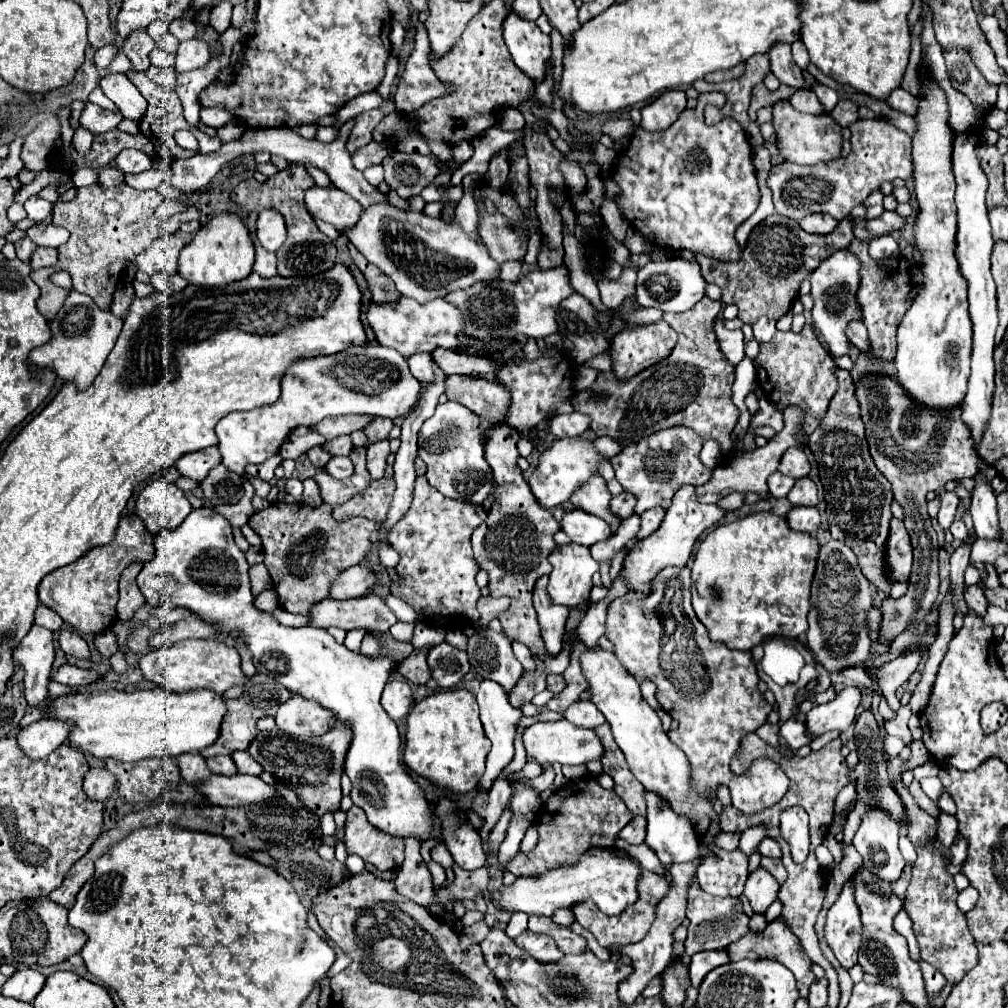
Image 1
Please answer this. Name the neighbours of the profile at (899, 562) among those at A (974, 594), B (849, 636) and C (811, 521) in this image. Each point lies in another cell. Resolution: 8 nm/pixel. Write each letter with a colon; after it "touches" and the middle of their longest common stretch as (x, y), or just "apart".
A: apart
B: apart
C: apart

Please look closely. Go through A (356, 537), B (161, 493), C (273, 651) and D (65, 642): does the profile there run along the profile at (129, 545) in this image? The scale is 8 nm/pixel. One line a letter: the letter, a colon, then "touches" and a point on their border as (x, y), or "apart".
A: apart
B: touches (143, 523)
C: touches (153, 551)
D: touches (72, 628)

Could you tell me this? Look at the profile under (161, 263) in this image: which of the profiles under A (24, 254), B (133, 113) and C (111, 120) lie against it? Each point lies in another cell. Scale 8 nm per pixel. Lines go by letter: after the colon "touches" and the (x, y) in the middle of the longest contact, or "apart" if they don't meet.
A: apart
B: apart
C: apart

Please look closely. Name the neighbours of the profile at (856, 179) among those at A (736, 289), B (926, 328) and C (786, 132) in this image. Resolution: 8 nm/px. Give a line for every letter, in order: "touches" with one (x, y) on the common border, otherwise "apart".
A: touches (787, 217)
B: touches (911, 158)
C: touches (811, 164)

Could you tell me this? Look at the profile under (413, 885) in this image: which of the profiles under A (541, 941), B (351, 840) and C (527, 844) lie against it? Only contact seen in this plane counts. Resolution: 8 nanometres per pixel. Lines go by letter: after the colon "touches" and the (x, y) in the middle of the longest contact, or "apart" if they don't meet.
A: apart
B: touches (403, 853)
C: apart

